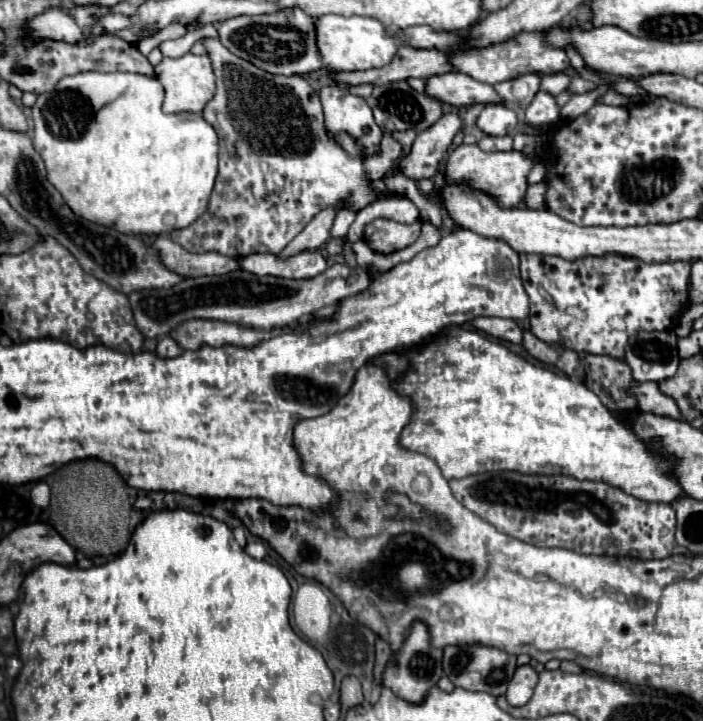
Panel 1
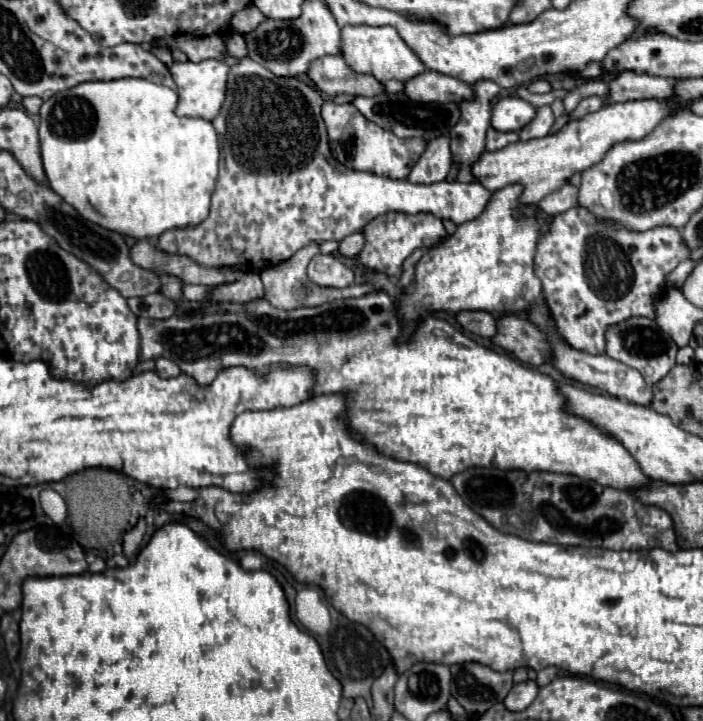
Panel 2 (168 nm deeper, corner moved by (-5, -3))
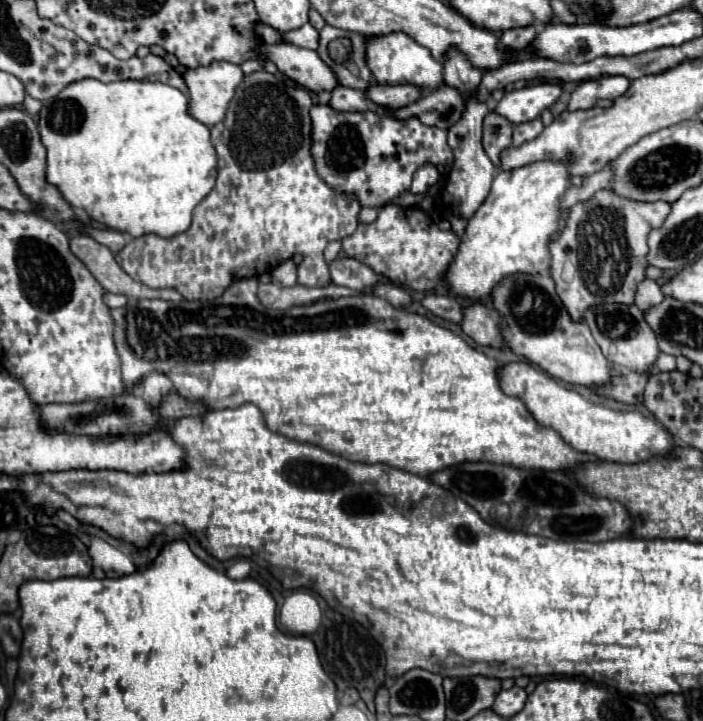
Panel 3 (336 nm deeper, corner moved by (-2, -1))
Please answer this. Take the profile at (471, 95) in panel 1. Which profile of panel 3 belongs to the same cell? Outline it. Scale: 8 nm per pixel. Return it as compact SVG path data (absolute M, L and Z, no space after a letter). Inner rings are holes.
M373 83L365 93L371 101L385 107L405 107L423 95L421 89L413 89L413 85L379 85L379 83Z

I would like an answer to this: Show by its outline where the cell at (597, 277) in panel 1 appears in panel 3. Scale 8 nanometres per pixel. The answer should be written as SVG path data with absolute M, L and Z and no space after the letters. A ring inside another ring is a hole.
M607 189L571 207L565 227L549 241L549 253L557 295L573 321L583 321L585 311L593 305L635 303L637 285L645 281L645 269L649 267L649 261L645 261L649 253L649 233L661 229L669 209L671 207L663 201L635 203Z

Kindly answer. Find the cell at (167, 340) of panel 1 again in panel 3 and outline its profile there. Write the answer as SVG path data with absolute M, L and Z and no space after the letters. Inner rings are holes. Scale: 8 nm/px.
M153 371L149 373L145 379L143 379L143 399L149 403L149 405L157 405L159 399L169 393L173 389L173 383L171 379L161 373L161 371Z

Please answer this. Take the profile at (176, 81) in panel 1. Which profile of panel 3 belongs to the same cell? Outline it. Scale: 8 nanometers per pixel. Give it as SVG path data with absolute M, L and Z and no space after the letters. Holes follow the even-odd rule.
M213 61L207 67L187 69L183 73L183 79L185 79L187 89L189 89L189 93L187 93L187 97L189 97L189 115L211 127L211 125L219 123L225 117L225 111L227 111L227 105L229 105L229 101L235 93L235 87L243 79L243 71L235 63Z

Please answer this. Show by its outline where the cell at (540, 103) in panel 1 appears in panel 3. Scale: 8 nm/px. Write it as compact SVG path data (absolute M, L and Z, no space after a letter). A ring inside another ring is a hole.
M533 119L529 123L521 123L513 127L513 147L519 147L531 139L535 139L543 131L541 119Z

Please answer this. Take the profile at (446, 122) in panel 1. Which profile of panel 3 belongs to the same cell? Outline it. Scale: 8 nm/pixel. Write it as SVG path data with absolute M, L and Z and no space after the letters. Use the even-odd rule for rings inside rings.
M425 163L423 167L419 167L413 175L413 183L411 183L411 193L425 193L433 183L437 183L439 179L439 171L433 163Z

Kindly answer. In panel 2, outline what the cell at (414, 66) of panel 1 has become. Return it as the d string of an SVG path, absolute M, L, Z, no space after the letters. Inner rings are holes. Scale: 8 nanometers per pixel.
M326 55L310 63L306 75L318 91L334 97L338 93L346 95L378 95L382 93L382 85L372 79L372 75L360 75L352 67L346 65L346 61L340 55Z

